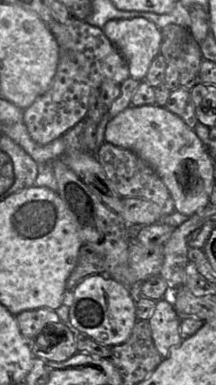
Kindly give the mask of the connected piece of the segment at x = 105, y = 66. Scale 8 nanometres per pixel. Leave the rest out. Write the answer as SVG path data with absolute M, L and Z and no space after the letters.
M75 17L50 28L59 47L59 61L50 88L35 102L23 110L24 124L31 139L46 145L63 136L87 117L89 96L94 88L100 88L106 79L121 84L130 77L129 67L120 51L105 36L103 29L92 26Z

